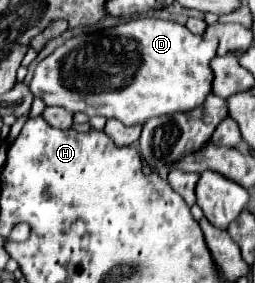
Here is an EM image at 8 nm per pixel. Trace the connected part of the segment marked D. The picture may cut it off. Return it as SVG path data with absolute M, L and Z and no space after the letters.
M159 18L131 20L113 28L105 28L91 34L75 34L65 40L55 52L37 64L29 90L33 96L43 98L47 106L59 106L69 112L85 112L87 116L115 118L127 126L143 124L149 118L189 112L203 104L205 96L211 92L213 72L209 68L211 58L215 58L217 40L207 40L205 36L191 34L185 26Z

